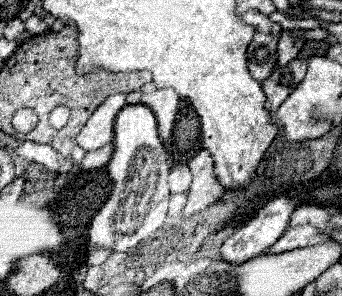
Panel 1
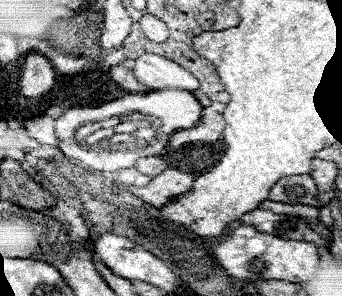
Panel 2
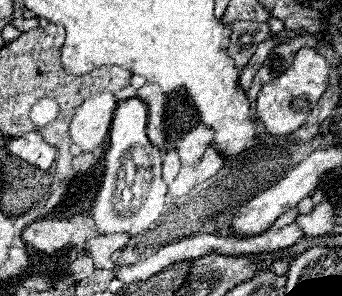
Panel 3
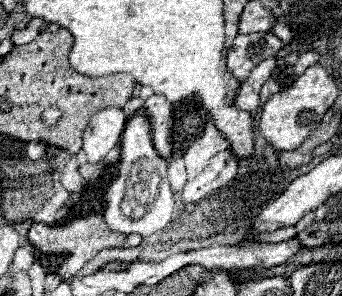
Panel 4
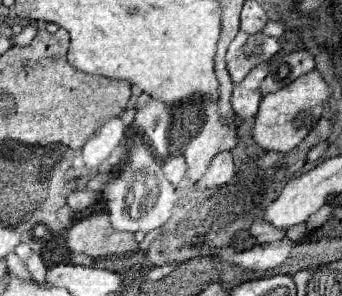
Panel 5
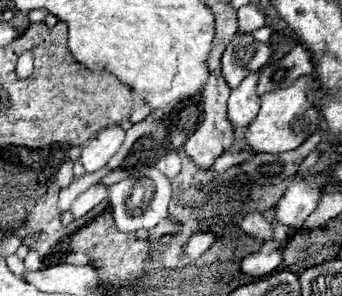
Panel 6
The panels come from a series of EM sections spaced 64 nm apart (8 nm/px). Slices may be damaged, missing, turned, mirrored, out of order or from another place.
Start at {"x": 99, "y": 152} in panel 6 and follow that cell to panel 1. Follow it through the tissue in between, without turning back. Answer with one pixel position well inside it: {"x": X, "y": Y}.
{"x": 99, "y": 131}

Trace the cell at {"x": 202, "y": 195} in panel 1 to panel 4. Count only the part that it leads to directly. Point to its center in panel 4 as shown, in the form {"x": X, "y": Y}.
{"x": 197, "y": 157}

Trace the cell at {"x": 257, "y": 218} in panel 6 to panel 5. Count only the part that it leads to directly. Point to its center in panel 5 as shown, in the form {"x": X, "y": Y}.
{"x": 261, "y": 230}

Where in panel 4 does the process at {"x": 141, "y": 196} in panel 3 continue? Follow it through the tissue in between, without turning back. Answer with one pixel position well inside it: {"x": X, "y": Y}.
{"x": 139, "y": 202}

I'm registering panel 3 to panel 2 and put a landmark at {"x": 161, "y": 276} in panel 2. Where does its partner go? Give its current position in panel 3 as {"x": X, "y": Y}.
{"x": 286, "y": 191}

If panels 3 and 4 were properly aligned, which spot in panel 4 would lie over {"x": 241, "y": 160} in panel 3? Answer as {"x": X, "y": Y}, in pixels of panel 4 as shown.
{"x": 248, "y": 171}

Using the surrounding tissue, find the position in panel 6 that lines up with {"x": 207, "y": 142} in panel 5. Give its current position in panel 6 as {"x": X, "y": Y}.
{"x": 206, "y": 141}

